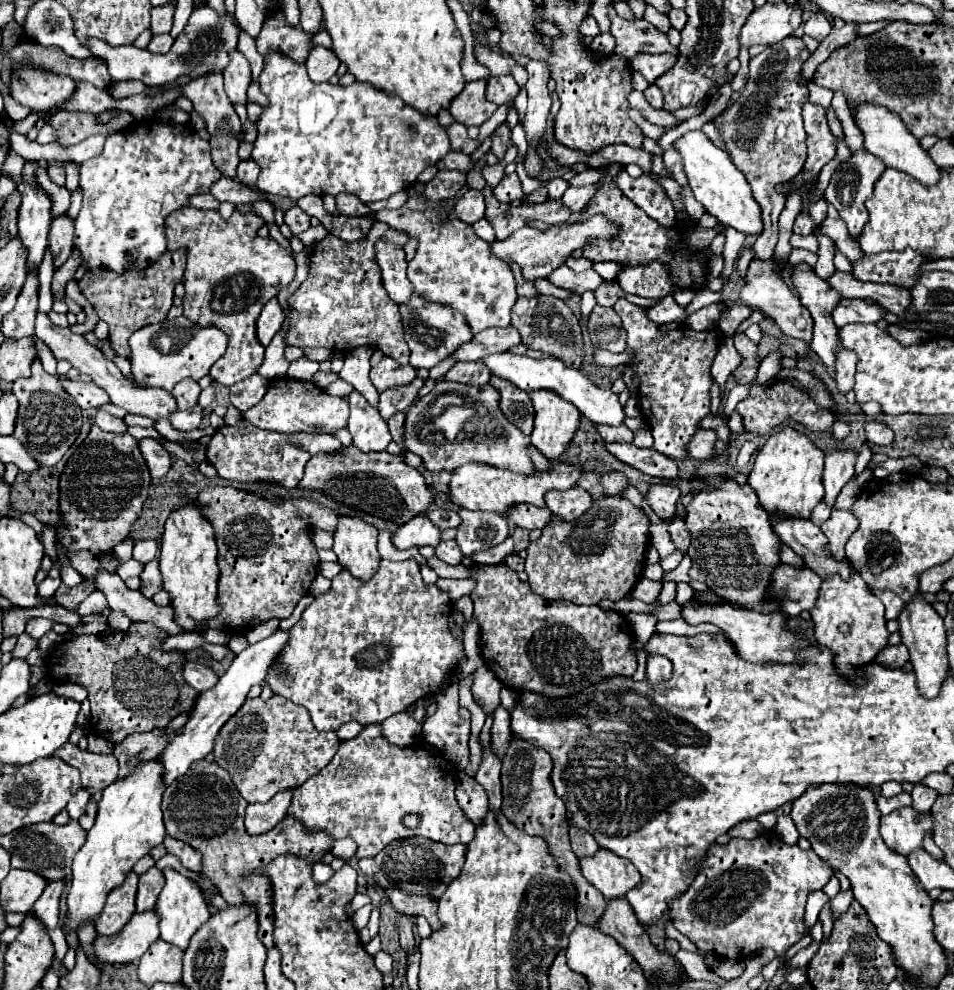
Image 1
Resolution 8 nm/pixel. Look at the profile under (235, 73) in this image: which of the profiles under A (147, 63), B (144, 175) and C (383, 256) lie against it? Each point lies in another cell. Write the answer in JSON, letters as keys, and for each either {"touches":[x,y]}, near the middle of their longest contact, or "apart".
{"A":{"touches":[228,58]},"B":"apart","C":"apart"}

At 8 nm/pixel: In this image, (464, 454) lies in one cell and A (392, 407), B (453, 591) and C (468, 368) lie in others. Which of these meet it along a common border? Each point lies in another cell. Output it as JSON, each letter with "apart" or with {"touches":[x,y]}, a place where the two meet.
{"A":{"touches":[412,405]},"B":"apart","C":{"touches":[458,382]}}

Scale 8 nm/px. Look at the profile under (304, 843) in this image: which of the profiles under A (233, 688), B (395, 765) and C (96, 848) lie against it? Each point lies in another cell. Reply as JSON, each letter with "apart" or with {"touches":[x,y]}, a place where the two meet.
{"A":{"touches":[184,773]},"B":{"touches":[308,831]},"C":{"touches":[162,812]}}

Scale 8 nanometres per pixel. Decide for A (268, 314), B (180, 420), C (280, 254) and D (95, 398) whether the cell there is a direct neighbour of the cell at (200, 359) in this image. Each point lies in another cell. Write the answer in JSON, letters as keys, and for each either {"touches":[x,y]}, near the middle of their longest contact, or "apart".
{"A":"apart","B":"apart","C":{"touches":[219,329]},"D":"apart"}

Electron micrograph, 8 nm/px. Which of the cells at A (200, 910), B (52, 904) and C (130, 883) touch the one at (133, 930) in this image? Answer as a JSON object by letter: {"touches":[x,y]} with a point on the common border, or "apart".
{"A":{"touches":[158,922]},"B":"apart","C":{"touches":[120,929]}}

